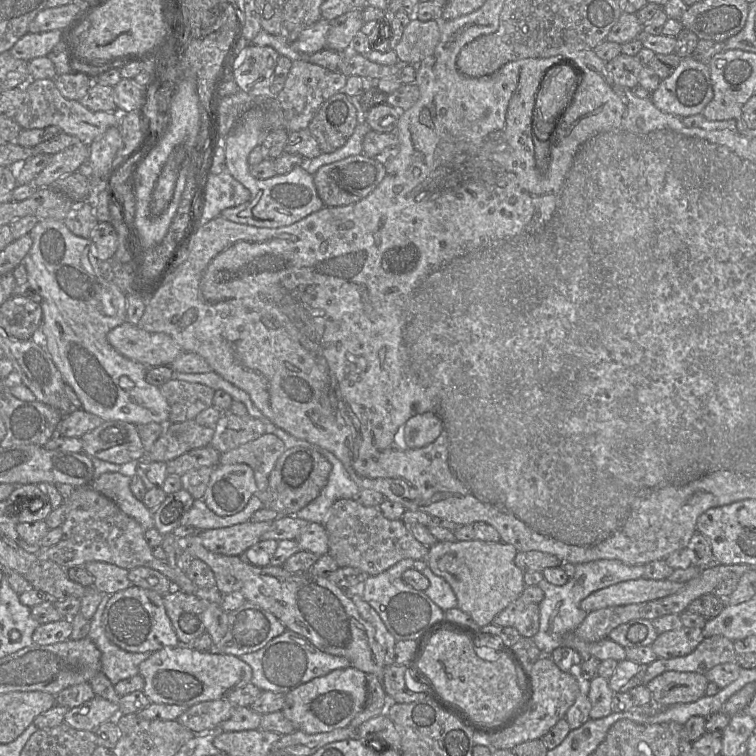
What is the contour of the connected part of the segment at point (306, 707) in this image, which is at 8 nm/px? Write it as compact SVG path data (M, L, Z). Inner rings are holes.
M353 666L336 669L291 690L282 709L296 730L307 734L330 732L349 726L366 701L366 673Z

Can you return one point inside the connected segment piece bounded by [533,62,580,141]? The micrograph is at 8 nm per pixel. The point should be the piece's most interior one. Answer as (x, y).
(559, 83)

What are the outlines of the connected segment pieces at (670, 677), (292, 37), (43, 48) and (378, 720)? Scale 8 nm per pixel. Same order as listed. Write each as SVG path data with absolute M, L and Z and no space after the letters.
M666 671L650 680L646 687L656 705L669 707L705 696L708 682L705 675L696 672Z
M320 18L314 24L287 34L289 45L302 55L312 55L326 47L326 38L330 22Z
M61 30L42 33L27 32L9 50L17 59L30 61L37 57L47 56L60 42Z
M384 713L362 723L357 728L357 739L369 742L381 742L379 745L386 745L401 752L402 740L400 733L392 720Z

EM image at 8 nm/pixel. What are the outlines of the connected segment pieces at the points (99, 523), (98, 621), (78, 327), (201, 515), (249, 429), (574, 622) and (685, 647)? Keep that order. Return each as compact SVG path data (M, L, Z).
M91 487L74 489L68 499L68 514L61 529L61 540L56 545L43 549L43 552L38 554L39 557L45 557L65 569L83 567L92 561L114 564L126 570L136 567L151 568L170 580L171 590L181 590L207 602L221 604L223 594L217 586L198 587L186 574L175 571L167 561L155 558L145 539L145 529L136 520L125 514L114 501Z
M103 595L94 616L90 620L88 637L101 652L101 672L115 685L121 680L138 675L140 664L151 653L128 652L114 644L108 638L103 625L103 614L109 597L109 595Z
M61 220L39 221L30 232L32 247L25 256L29 288L40 297L43 311L42 331L47 340L47 351L82 403L82 409L105 421L118 420L135 425L167 424L169 405L160 387L146 381L148 367L126 358L107 340L107 334L126 321L126 295L112 281L105 280L99 269L94 244L90 239L74 235Z
M254 495L242 511L231 516L218 516L206 506L204 500L194 500L190 510L183 515L180 526L189 526L201 531L245 523L251 520L257 510L264 507L258 495Z
M226 413L218 420L210 445L223 454L266 433L260 420L250 415L241 417Z
M602 559L575 565L574 576L570 578L568 582L564 585L557 586L549 583L545 579L540 581L537 586L543 591L544 598L539 603L539 630L532 639L536 646L539 648L539 650L542 652L542 655L550 657L552 651L555 648L561 646L563 637L567 633L574 632L574 630L581 624L583 619L588 614L584 612L580 607L580 603L582 602L582 600L584 600L593 592L606 588L608 586L623 581L642 578L642 573L644 572L644 569L644 565L627 565L615 559Z
M682 627L658 634L651 647L658 658L669 659L691 653L703 639L703 629Z

